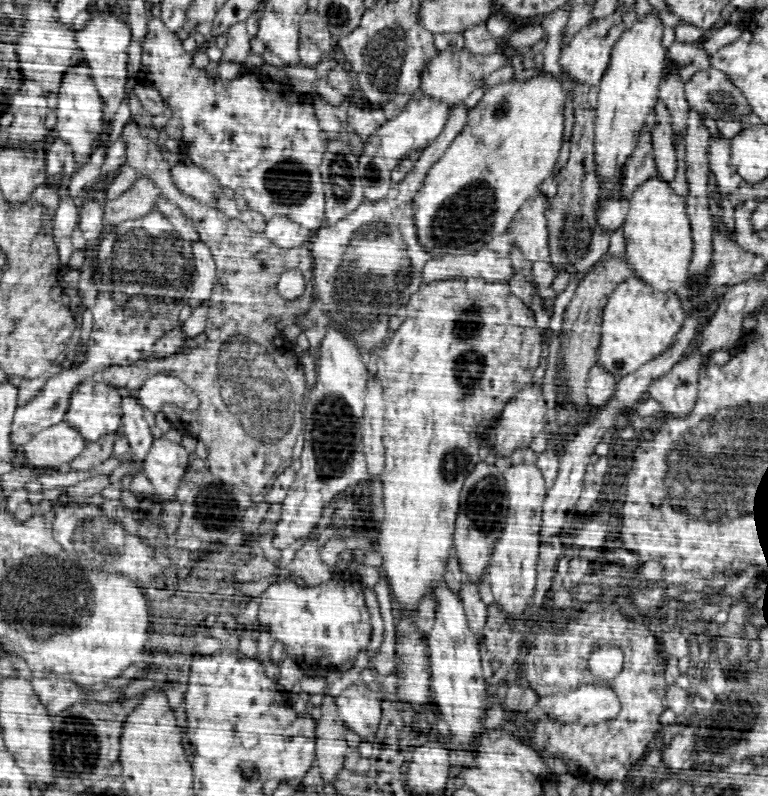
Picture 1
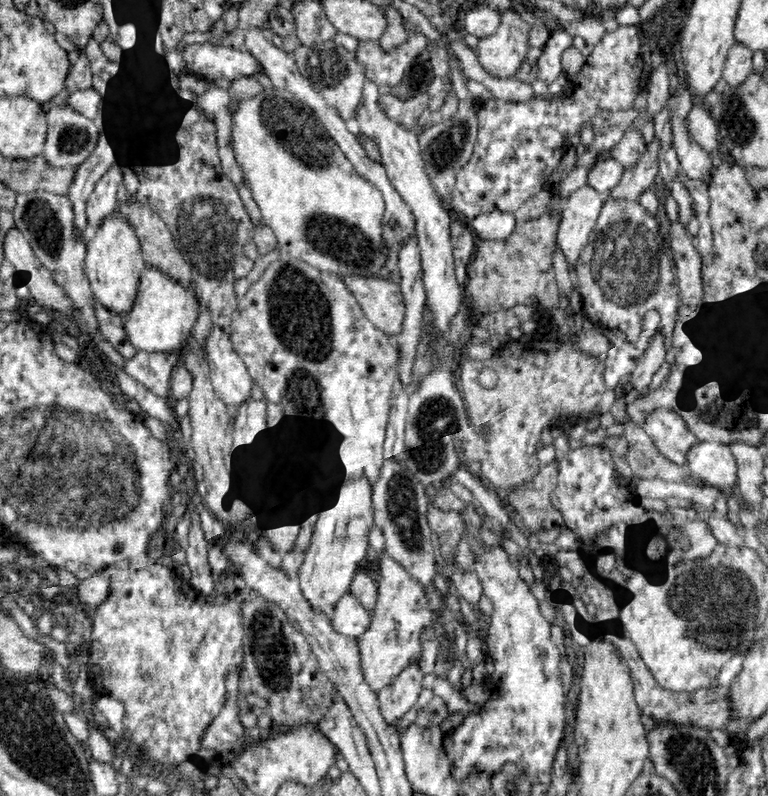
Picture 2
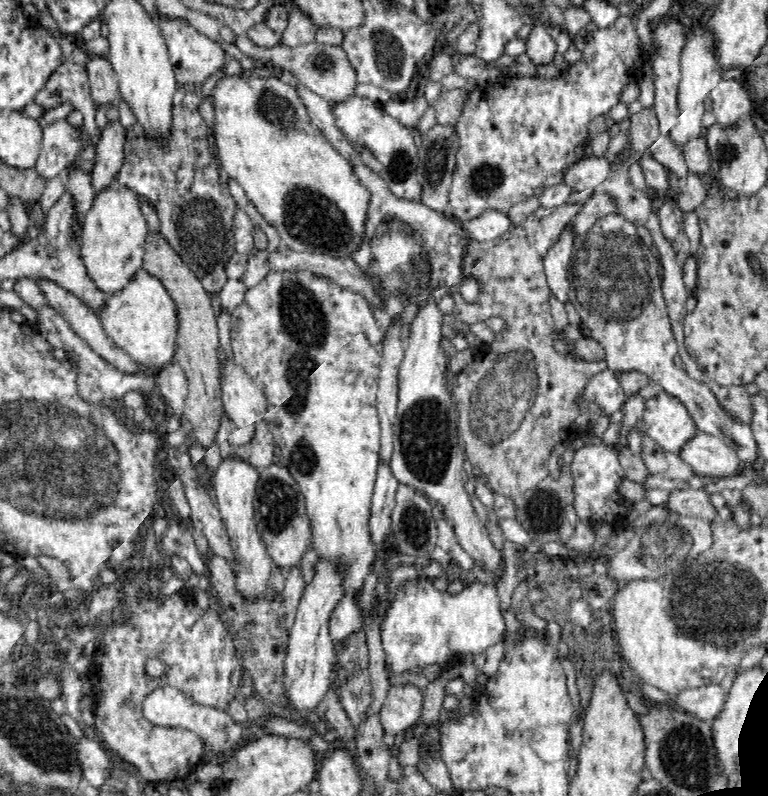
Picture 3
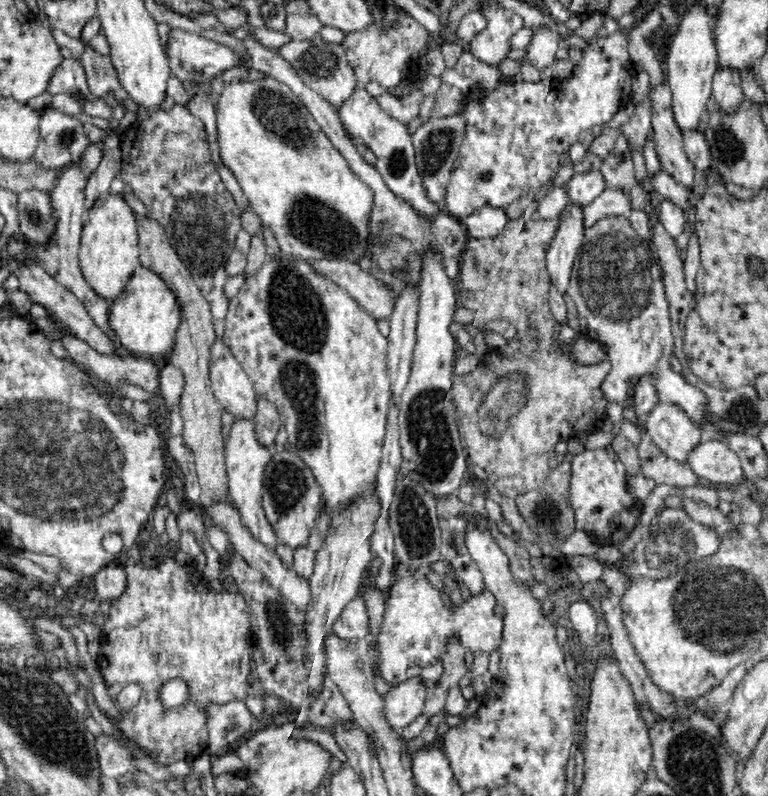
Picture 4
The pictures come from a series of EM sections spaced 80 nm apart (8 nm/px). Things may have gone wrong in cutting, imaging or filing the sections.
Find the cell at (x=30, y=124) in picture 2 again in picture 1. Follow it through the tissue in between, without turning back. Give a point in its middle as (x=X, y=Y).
(x=756, y=151)

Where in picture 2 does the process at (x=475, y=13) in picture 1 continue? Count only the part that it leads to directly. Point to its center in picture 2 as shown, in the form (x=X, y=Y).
(x=354, y=16)

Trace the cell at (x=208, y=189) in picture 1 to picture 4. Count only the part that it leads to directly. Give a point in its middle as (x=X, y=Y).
(x=581, y=189)

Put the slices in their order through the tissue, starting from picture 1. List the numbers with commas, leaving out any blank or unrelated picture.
1, 3, 4, 2

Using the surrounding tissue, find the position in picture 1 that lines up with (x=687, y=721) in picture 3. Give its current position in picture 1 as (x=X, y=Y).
(x=74, y=716)

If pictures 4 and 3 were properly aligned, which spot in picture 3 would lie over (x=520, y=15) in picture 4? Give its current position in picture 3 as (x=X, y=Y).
(x=523, y=18)

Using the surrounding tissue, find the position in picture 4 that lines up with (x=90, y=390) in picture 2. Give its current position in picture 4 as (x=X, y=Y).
(x=84, y=385)

